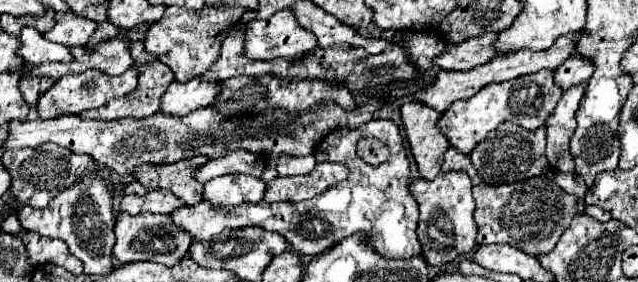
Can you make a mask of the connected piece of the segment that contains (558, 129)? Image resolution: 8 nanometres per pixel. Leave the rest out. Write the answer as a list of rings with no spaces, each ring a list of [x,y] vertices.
[[[583,85],[569,87],[563,91],[557,107],[551,111],[547,121],[547,159],[557,171],[573,171],[573,157],[569,155],[569,139],[575,131],[575,111],[581,97],[585,95]]]

